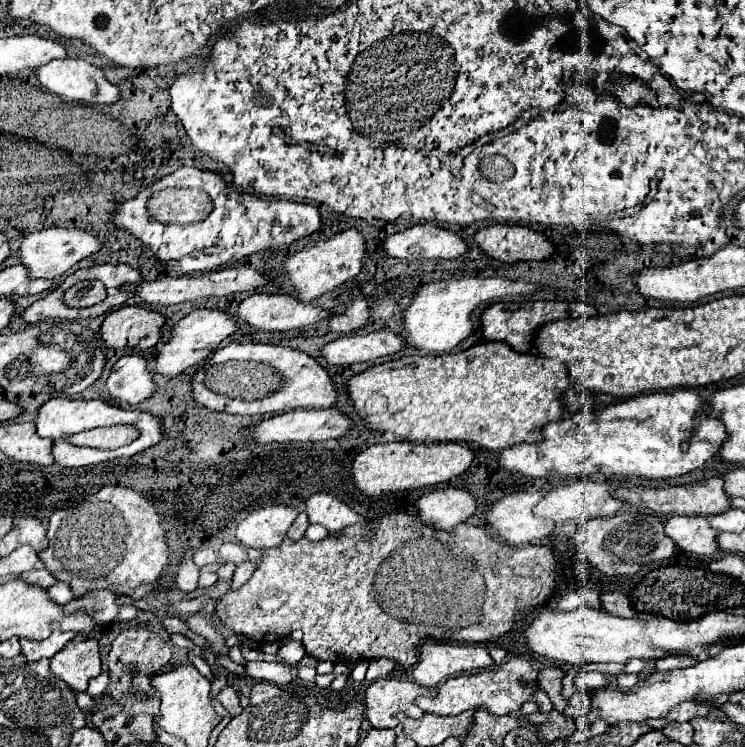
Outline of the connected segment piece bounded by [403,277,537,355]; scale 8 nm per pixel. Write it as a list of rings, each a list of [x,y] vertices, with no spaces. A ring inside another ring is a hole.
[[[461,277],[461,279],[425,283],[423,287],[415,289],[415,295],[403,313],[405,331],[409,333],[409,345],[435,355],[451,351],[473,331],[471,313],[479,303],[501,299],[507,295],[523,295],[535,289],[537,289],[535,285],[527,285],[521,281],[507,281],[499,277],[489,277],[489,279]]]

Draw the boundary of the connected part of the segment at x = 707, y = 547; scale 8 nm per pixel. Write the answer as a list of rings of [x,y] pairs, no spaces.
[[[671,517],[665,523],[665,533],[683,551],[695,555],[715,555],[719,553],[717,531],[709,525],[707,517]]]

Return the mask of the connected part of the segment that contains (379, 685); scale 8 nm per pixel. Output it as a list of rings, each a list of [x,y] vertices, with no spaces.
[[[377,679],[365,691],[365,715],[375,729],[387,729],[388,725],[399,724],[396,714],[399,711],[409,717],[419,719],[423,711],[415,705],[415,699],[421,695],[433,697],[437,687],[423,687],[413,681],[403,679]]]

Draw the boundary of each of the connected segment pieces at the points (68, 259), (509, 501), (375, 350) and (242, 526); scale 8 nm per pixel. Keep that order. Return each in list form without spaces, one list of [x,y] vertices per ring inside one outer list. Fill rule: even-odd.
[[[49,227],[23,237],[23,243],[19,247],[19,259],[21,259],[21,265],[29,271],[31,279],[57,279],[57,277],[63,277],[75,263],[99,251],[101,245],[103,243],[95,235],[85,233],[81,229]]]
[[[513,493],[493,505],[487,519],[497,533],[511,545],[527,545],[553,533],[555,523],[533,515],[535,503],[543,493]]]
[[[373,331],[365,335],[343,335],[321,347],[327,365],[351,365],[397,353],[405,341],[391,331]]]
[[[271,505],[249,513],[237,527],[237,541],[251,549],[277,547],[287,535],[291,521],[295,521],[297,509],[285,505]]]

